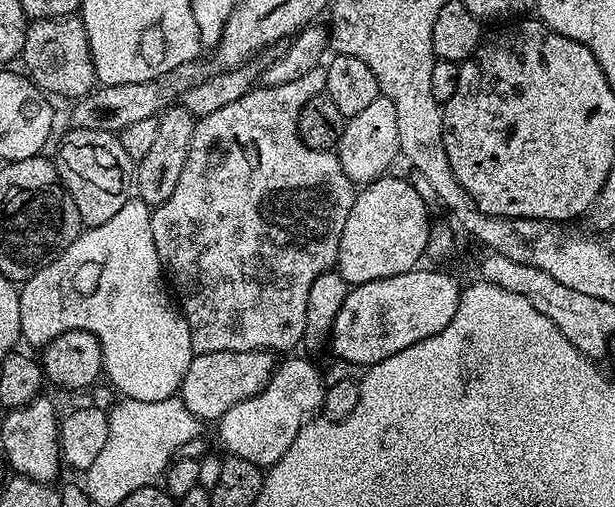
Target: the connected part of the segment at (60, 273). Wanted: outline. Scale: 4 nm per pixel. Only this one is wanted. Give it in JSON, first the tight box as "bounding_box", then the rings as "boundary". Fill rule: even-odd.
{"bounding_box":[18,197,196,401],"boundary":[[[131,197],[111,220],[83,230],[72,245],[46,263],[31,279],[25,280],[18,293],[23,340],[27,339],[35,349],[41,349],[57,335],[69,331],[92,333],[100,341],[105,378],[110,378],[119,396],[136,401],[175,398],[184,381],[184,373],[188,373],[188,365],[196,354],[192,349],[188,321],[164,282],[162,263],[152,236],[152,215],[146,202]]]}

